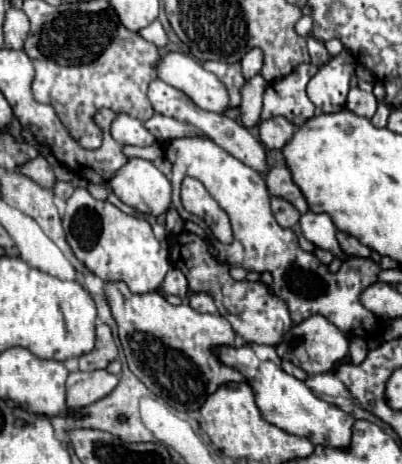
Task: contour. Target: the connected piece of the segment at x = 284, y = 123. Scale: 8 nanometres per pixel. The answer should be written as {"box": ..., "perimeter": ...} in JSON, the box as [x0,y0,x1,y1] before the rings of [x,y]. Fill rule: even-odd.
{"box":[259,116,297,150],"perimeter":[[[283,116],[263,120],[259,126],[259,138],[267,148],[279,148],[281,150],[293,138],[295,132],[297,132],[297,126]]]}

